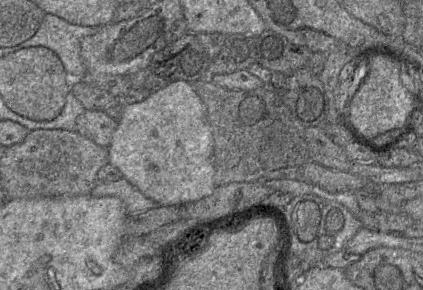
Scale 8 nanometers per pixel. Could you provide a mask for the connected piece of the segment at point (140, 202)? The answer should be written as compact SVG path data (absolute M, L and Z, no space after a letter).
M124 177L114 182L97 183L90 194L95 197L118 197L124 203L128 214L139 214L159 206L158 203L142 194Z

